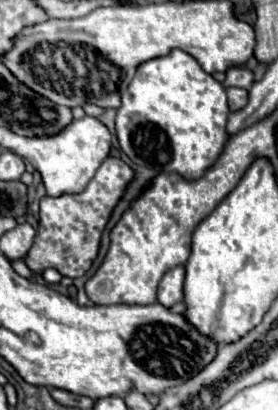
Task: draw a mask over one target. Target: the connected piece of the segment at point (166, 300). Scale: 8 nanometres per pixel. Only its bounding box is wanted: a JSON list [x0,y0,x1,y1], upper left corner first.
[158,266,184,306]

